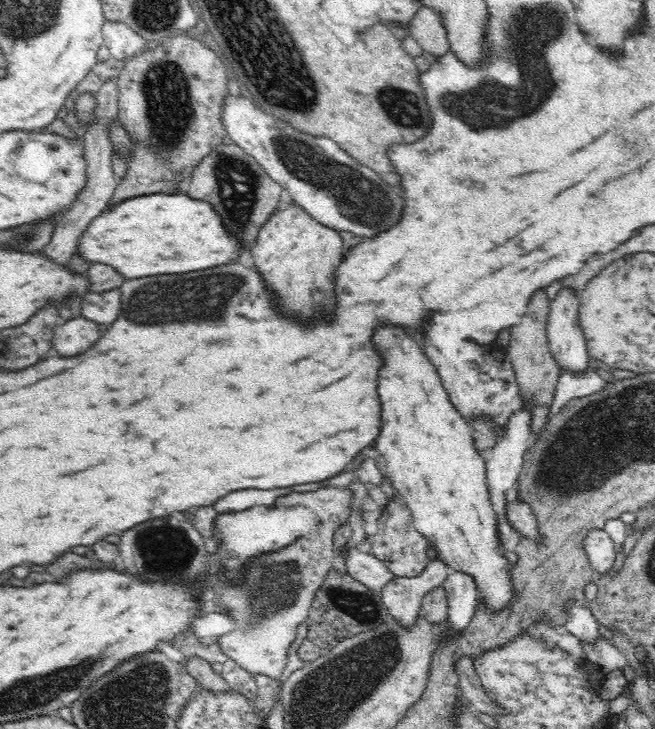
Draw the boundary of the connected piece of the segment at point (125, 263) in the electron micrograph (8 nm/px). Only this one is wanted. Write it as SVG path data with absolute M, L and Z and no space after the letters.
M149 193L148 196L129 197L117 202L108 212L96 216L80 236L79 255L88 263L112 266L124 280L138 280L144 276L168 276L202 272L216 266L230 264L240 246L230 238L223 220L207 201L193 200L187 193Z

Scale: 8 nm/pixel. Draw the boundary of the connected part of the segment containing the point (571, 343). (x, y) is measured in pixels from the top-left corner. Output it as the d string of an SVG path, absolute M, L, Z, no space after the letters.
M566 288L556 296L556 300L551 300L550 313L549 313L549 326L548 326L548 337L550 341L550 347L556 358L556 361L563 367L563 370L576 370L586 371L588 370L590 355L588 353L588 340L585 335L585 329L581 324L581 316L578 314L580 310L580 299L577 298L575 288Z

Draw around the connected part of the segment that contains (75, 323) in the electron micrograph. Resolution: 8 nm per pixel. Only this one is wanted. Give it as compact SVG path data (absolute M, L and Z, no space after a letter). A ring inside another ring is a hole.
M84 317L70 320L64 326L54 328L54 350L58 350L62 356L80 356L84 348L92 348L96 340L104 334L100 324Z

